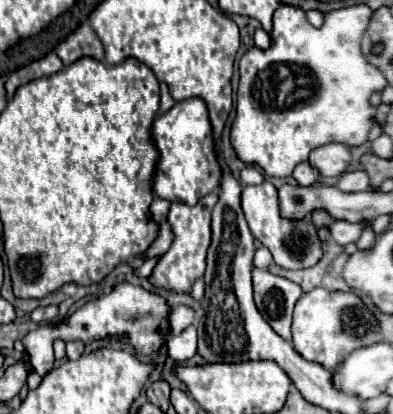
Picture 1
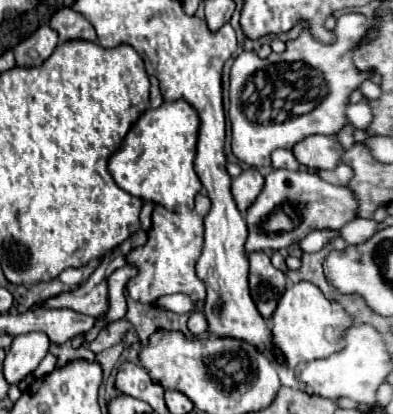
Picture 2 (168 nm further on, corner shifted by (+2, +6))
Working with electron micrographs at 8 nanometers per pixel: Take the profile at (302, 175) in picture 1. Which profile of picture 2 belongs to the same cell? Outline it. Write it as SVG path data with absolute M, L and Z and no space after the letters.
M275 150L271 154L273 160L273 168L287 168L287 170L299 170L299 162L293 156L291 150Z

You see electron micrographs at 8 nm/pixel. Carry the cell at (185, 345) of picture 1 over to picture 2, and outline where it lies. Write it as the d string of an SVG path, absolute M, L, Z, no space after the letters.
M193 312L189 316L189 322L187 322L187 328L193 336L199 336L205 332L205 316L201 312Z

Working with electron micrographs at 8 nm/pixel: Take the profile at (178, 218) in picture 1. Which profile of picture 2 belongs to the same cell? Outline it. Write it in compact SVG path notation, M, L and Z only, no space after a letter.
M205 194L195 198L195 208L189 212L169 212L165 206L155 206L153 228L145 246L129 254L129 262L139 268L139 274L127 282L129 296L137 302L155 302L167 294L189 294L195 302L205 300L205 284L195 274L195 262L203 246L203 218L209 212L211 200Z

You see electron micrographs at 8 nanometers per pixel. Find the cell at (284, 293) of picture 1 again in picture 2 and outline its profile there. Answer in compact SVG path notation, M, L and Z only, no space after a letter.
M265 252L249 254L249 288L251 298L265 320L271 320L277 302L281 300L287 284L285 272L273 268L269 256Z

